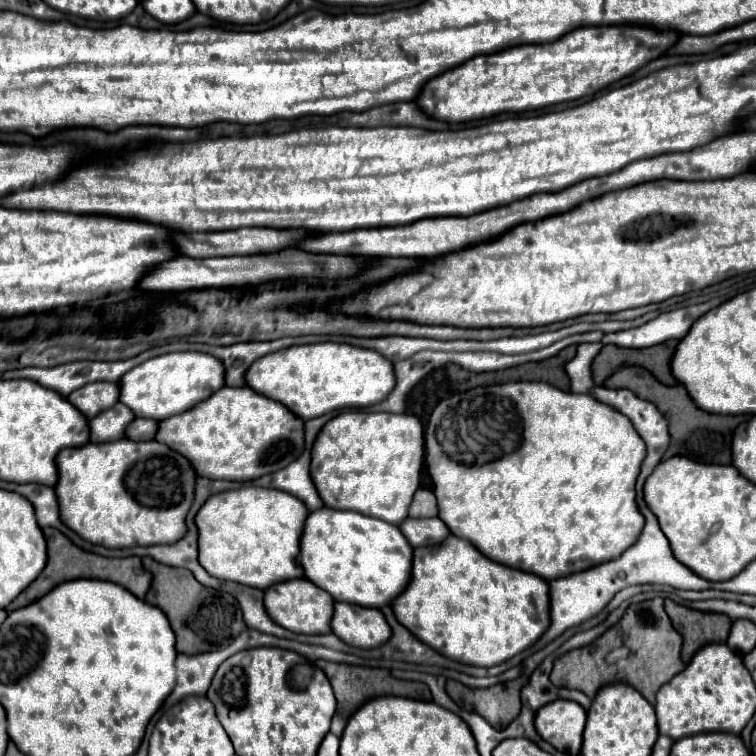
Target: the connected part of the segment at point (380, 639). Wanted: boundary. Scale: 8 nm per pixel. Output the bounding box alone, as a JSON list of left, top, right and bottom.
[331,603,389,649]

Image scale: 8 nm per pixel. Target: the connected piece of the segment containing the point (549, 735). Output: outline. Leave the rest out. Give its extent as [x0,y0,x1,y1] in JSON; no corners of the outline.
[537,699,585,755]

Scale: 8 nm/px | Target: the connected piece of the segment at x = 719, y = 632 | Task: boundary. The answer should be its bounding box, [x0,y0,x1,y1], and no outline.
[665,599,731,647]

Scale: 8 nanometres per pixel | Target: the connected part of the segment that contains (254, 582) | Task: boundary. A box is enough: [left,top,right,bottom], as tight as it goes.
[195,487,305,589]

